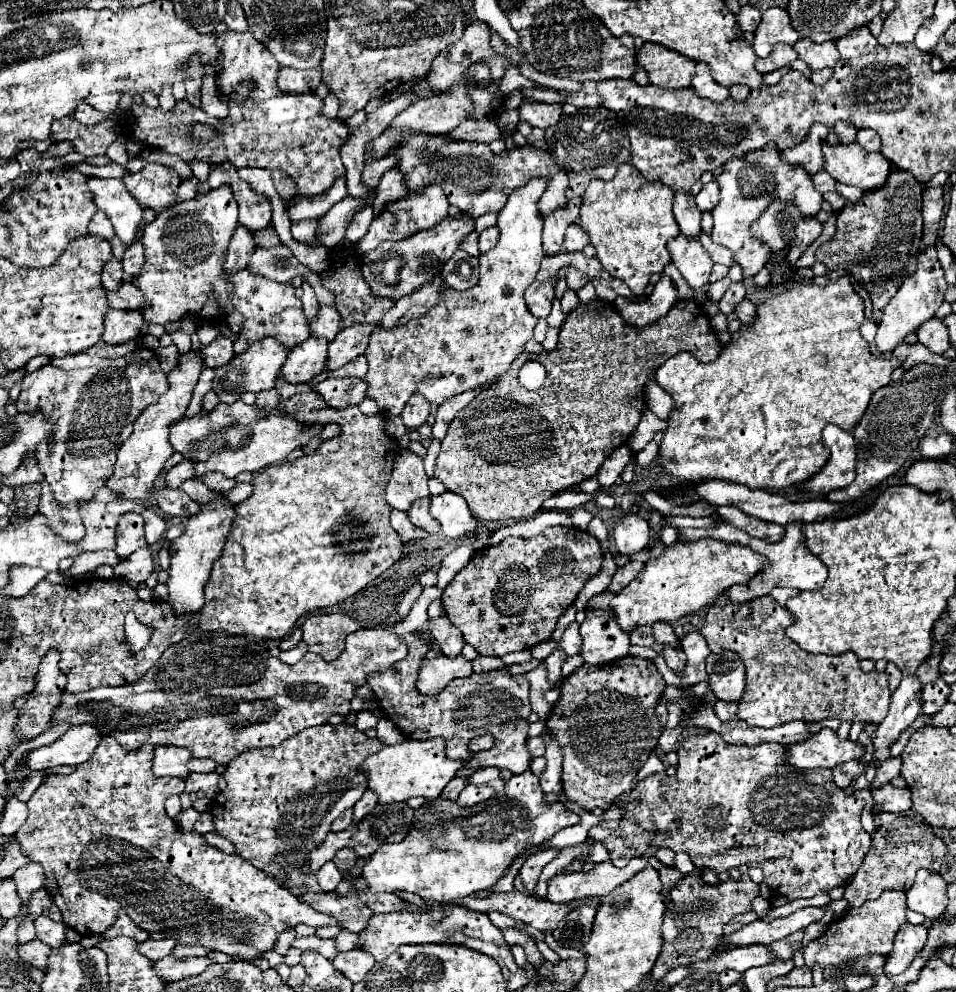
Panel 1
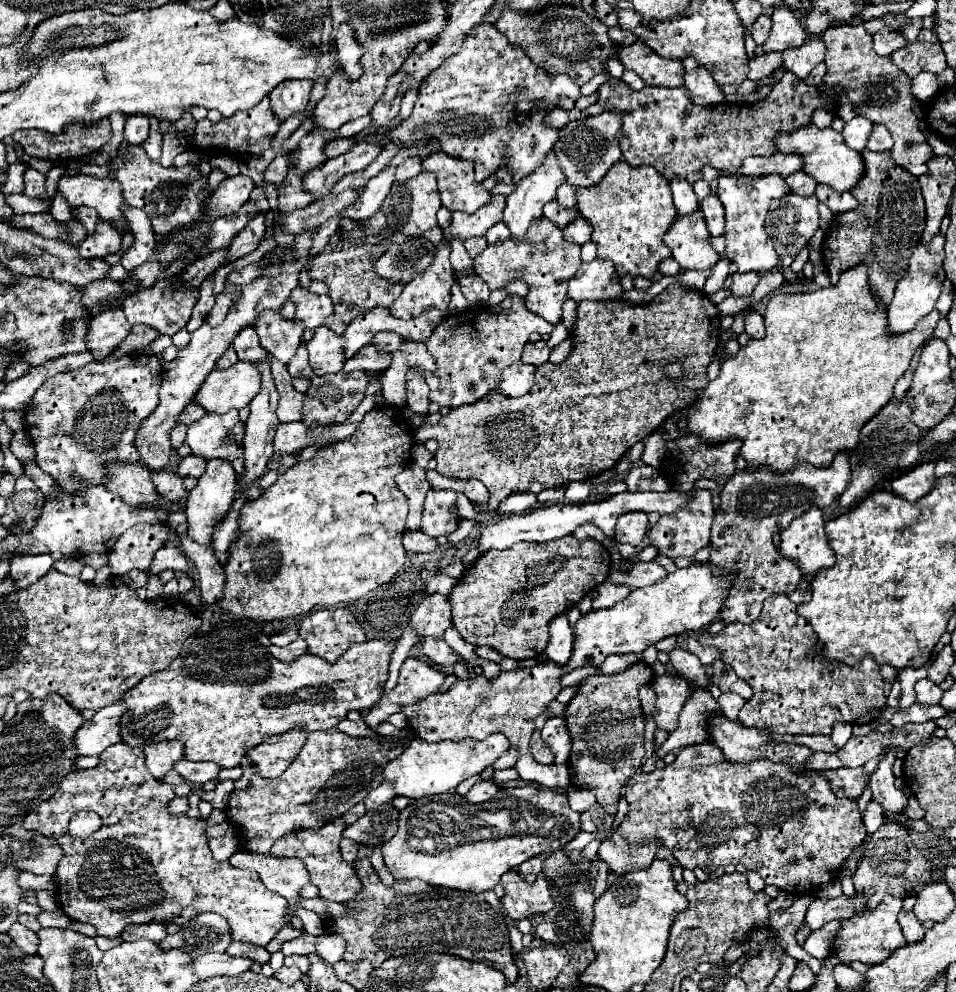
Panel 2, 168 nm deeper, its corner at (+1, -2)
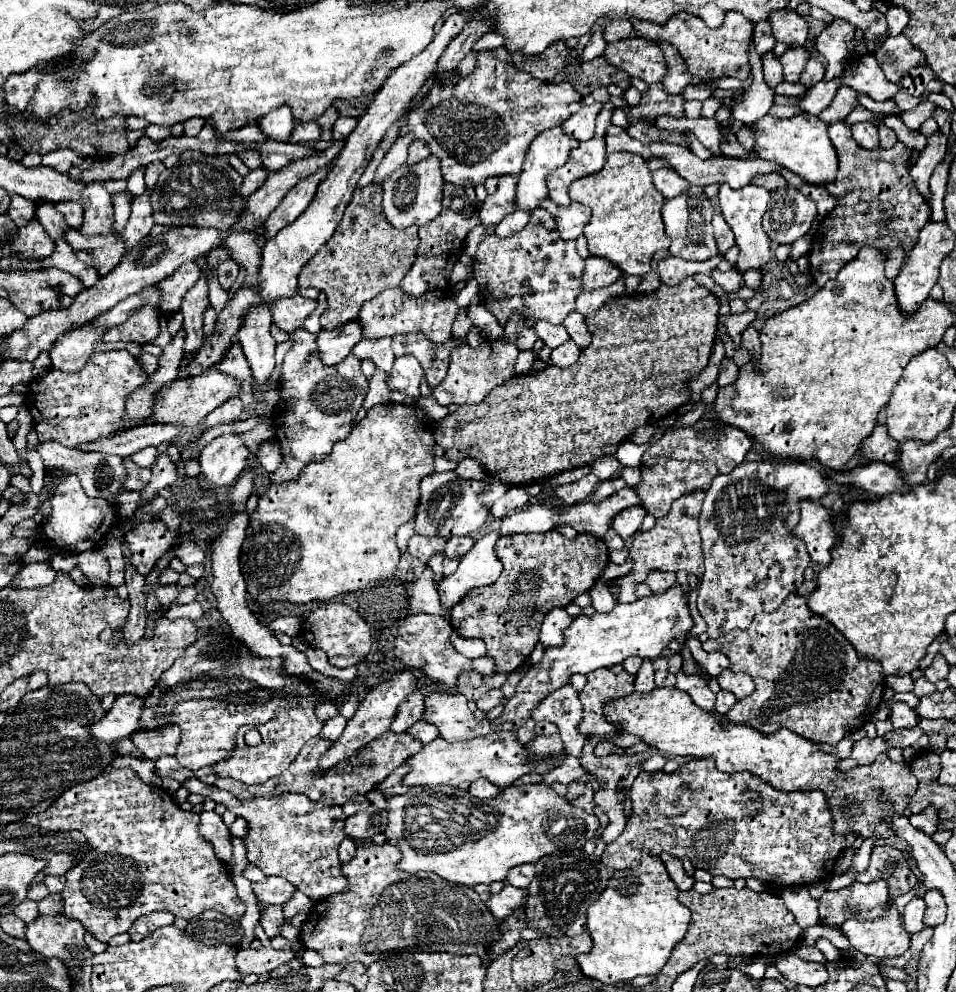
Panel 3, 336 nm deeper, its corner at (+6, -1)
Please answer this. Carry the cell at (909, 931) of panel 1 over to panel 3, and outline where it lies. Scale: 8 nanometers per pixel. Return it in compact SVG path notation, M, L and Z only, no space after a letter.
M913 897L905 907L905 921L903 927L907 933L919 933L923 925L923 913L925 913L925 901L921 897Z

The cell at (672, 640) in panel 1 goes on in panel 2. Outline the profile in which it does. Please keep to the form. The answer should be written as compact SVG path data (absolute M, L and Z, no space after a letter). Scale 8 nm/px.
M676 646L674 650L670 650L668 656L670 656L670 662L672 662L674 670L678 672L678 676L686 676L686 680L698 680L698 684L706 684L706 686L712 684L706 678L706 672L702 672L702 664L700 664L698 656L694 656L692 652Z

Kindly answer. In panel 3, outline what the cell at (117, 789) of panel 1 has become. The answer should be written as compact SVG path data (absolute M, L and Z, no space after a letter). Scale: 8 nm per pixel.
M133 769L103 773L89 783L71 787L47 811L31 815L25 821L53 831L77 829L87 837L91 853L77 863L77 869L67 871L65 875L67 885L61 893L65 903L63 915L79 919L85 931L103 943L107 943L113 935L127 933L135 919L151 911L167 909L183 919L193 919L207 909L225 913L231 919L241 919L245 913L245 903L237 899L235 883L226 865L215 857L213 845L197 829L199 815L181 811L171 793L143 783Z

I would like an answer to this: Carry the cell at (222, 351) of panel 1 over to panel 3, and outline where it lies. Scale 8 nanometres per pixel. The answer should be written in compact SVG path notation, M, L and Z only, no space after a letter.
M233 343L233 347L225 353L223 361L217 365L219 371L223 371L225 375L231 375L233 379L237 379L237 383L241 385L241 401L243 401L243 407L247 409L251 403L253 403L253 373L251 373L251 367L239 347L239 343Z

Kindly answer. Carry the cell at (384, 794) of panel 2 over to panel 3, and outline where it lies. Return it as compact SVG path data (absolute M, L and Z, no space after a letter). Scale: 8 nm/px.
M401 765L397 771L393 771L393 775L389 775L389 779L385 779L385 783L379 783L377 791L385 793L385 795L403 795L409 791L409 787L403 785L403 777L409 773L409 765Z

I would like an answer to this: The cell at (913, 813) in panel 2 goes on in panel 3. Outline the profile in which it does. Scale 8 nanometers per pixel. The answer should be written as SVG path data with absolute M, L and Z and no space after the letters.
M929 805L929 807L925 807L921 813L911 815L909 821L911 821L913 827L925 831L927 835L933 835L933 833L937 831L937 827L939 827L939 811L937 811L937 807Z

